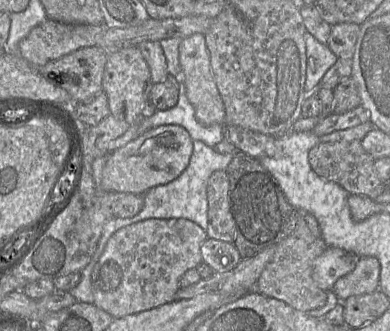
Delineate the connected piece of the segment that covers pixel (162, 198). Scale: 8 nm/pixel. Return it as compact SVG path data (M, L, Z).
M193 141L193 153L190 162L183 173L175 180L165 185L149 189L143 194L144 206L142 210L130 218L112 218L105 222L95 253L90 262L80 272L80 282L76 287L68 291L77 302L93 303L91 275L92 271L102 255L109 238L119 229L147 219L178 219L184 218L198 224L206 233L208 229L208 200L207 184L209 177L215 171L226 171L234 157L233 154L219 154L213 148L201 141Z

